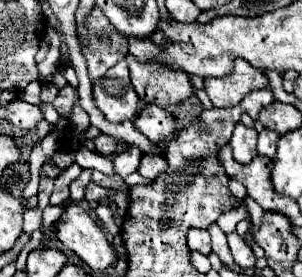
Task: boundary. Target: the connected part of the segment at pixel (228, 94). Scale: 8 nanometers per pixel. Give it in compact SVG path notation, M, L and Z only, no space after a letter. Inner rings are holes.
M245 60L235 62L235 70L223 78L205 78L205 92L215 108L231 108L249 92L269 88L267 76Z

